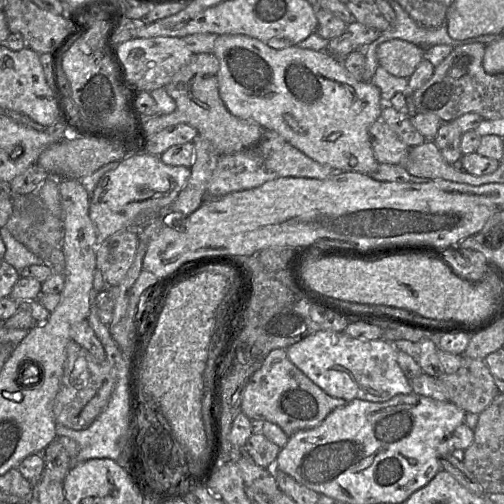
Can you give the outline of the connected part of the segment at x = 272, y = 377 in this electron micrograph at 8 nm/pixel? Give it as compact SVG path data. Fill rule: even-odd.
M274 349L265 358L262 366L251 376L246 384L241 401L241 412L251 420L266 420L278 425L289 437L300 430L317 427L338 407L346 405L347 401L328 395L313 383L288 358L286 349Z

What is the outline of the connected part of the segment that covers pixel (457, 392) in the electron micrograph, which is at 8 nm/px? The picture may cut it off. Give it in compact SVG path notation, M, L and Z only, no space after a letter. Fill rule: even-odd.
M463 356L463 365L453 374L439 377L448 392L448 401L466 414L480 414L499 394L491 372L482 359Z

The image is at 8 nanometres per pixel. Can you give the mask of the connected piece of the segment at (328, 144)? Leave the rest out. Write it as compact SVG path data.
M218 35L214 43L213 54L216 56L219 63L218 71L218 86L219 96L223 101L227 110L234 116L252 121L260 125L264 130L271 130L282 136L288 143L300 150L314 161L329 166L341 172L359 172L370 175L378 167L370 143L369 128L380 119L384 103L381 99L381 92L377 86L371 82L358 81L352 77L343 67L342 63L329 55L325 51L314 51L303 49L297 45L282 49L274 49L256 38L246 35Z

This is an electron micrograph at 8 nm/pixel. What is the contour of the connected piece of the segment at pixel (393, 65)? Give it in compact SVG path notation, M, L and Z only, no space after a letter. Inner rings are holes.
M400 39L381 43L377 48L380 67L391 75L409 78L424 59L424 48Z

